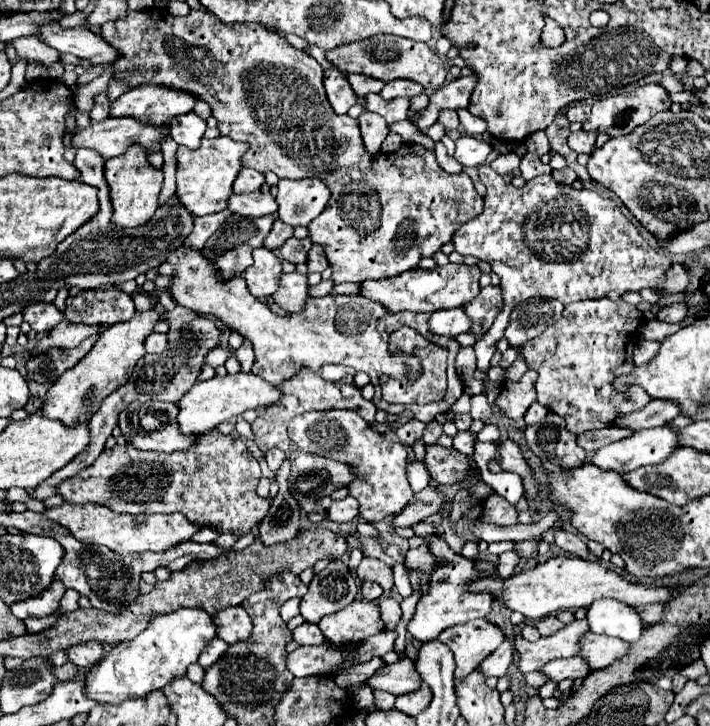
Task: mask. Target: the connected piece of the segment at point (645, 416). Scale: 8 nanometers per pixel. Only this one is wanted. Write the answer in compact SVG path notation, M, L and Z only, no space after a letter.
M652 400L646 404L642 410L632 412L630 416L616 420L616 426L628 426L634 430L644 430L644 428L656 428L662 424L672 422L676 416L680 416L680 406L674 400Z

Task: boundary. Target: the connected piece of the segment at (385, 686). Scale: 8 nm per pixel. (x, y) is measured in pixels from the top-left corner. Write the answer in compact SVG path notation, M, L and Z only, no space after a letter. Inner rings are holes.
M402 658L394 664L386 664L384 668L380 668L368 680L368 686L372 690L386 690L400 696L418 690L422 686L422 676L418 674L414 660Z

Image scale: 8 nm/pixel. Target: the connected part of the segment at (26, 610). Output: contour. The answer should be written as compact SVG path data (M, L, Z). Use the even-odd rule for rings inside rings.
M56 578L54 584L50 584L50 592L42 592L42 596L36 596L34 600L26 600L26 602L22 602L22 604L12 604L12 606L10 606L10 612L12 612L18 620L50 616L52 612L58 610L58 602L60 602L60 598L62 598L64 592L66 592L66 588L64 588L62 582Z

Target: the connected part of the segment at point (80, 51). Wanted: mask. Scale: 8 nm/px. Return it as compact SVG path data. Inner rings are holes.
M52 24L42 28L38 36L54 50L76 54L90 64L112 64L118 60L118 50L114 50L100 34L90 32L86 26L60 28L58 24Z

